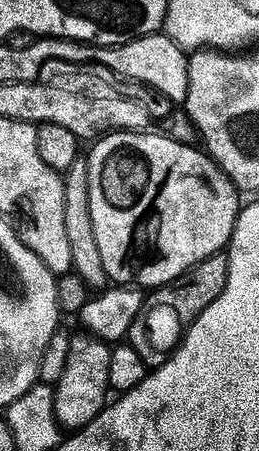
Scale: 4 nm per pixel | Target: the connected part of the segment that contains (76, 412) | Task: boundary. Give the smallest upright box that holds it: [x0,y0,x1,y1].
[53,330,114,433]

